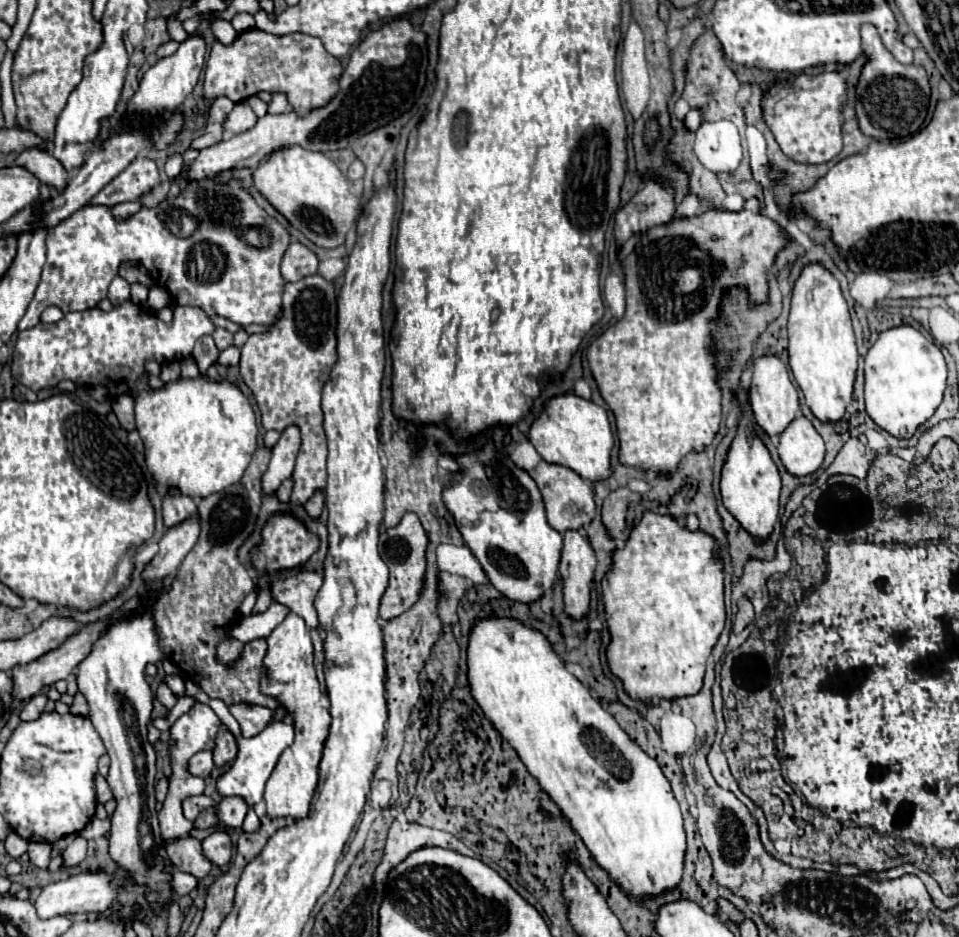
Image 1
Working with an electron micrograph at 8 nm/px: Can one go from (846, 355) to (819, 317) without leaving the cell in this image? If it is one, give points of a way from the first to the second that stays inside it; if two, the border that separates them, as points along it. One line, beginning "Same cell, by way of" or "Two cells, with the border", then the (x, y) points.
Same cell, by way of (829, 338)

